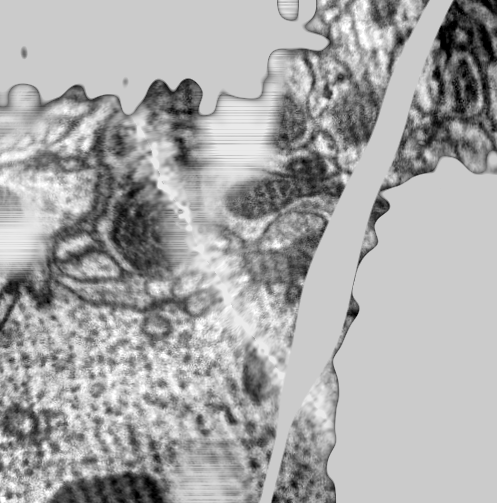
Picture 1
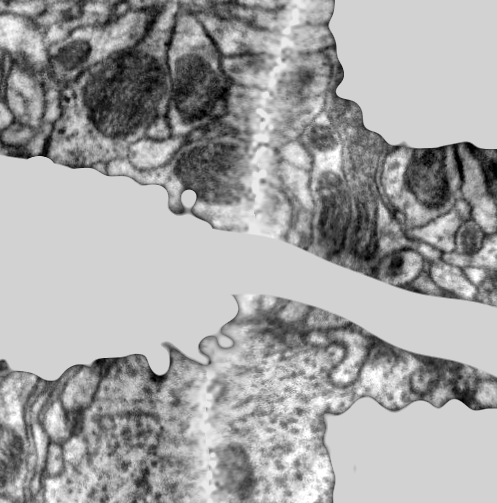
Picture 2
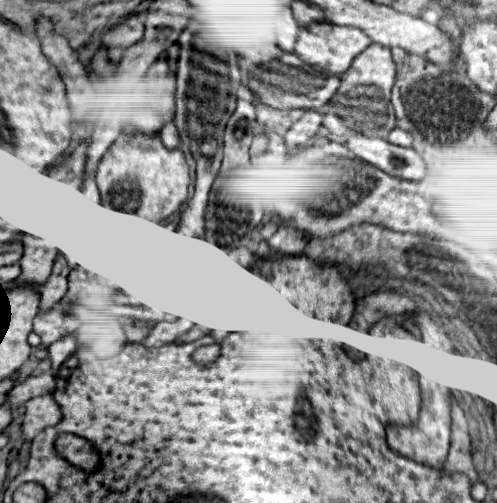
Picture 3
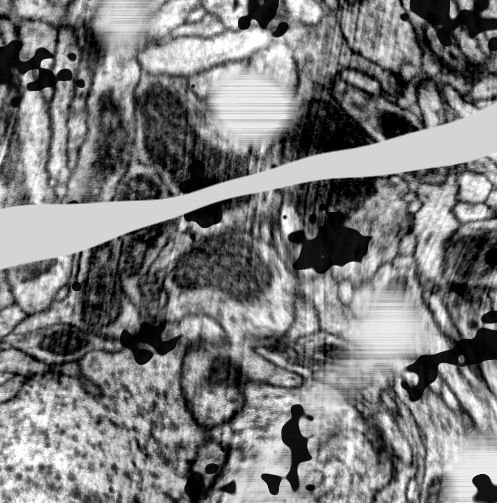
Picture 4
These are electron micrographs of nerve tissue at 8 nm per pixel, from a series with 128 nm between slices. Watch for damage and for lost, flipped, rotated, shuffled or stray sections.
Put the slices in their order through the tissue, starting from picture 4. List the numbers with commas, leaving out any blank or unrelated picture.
4, 2, 3, 1

